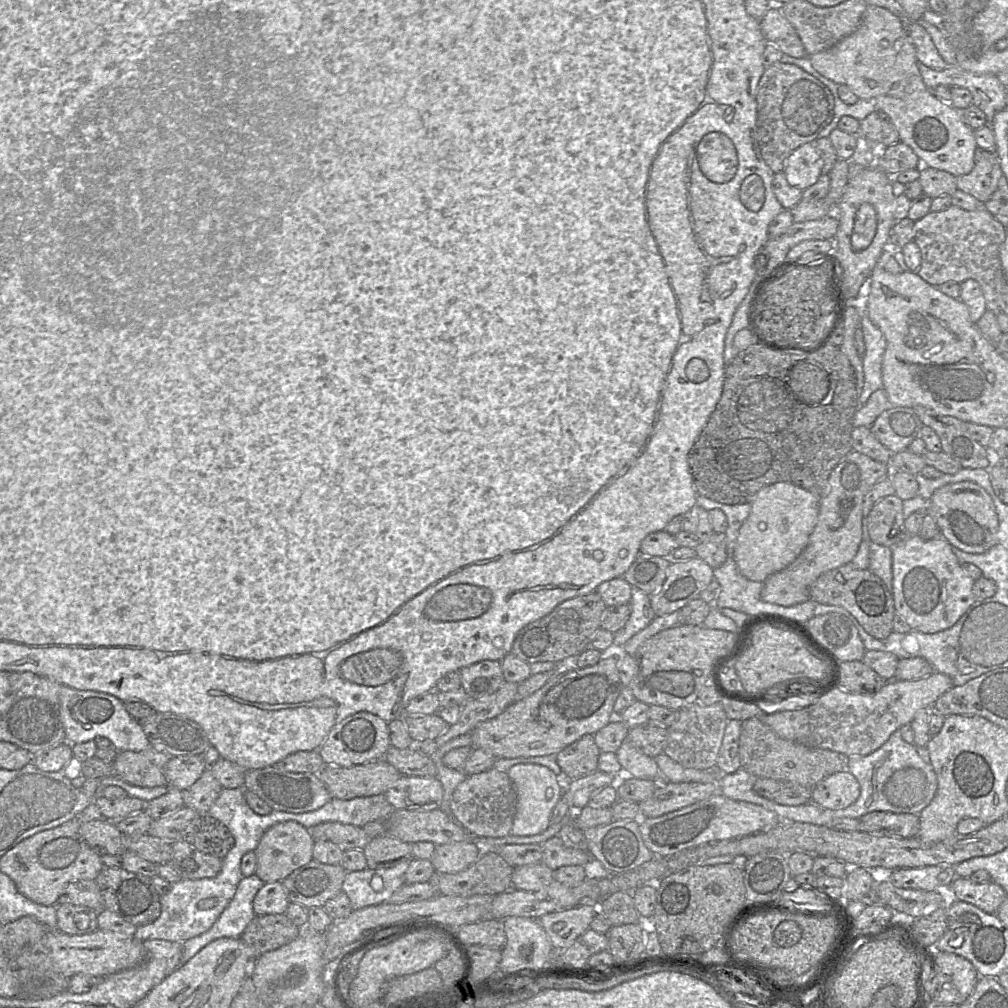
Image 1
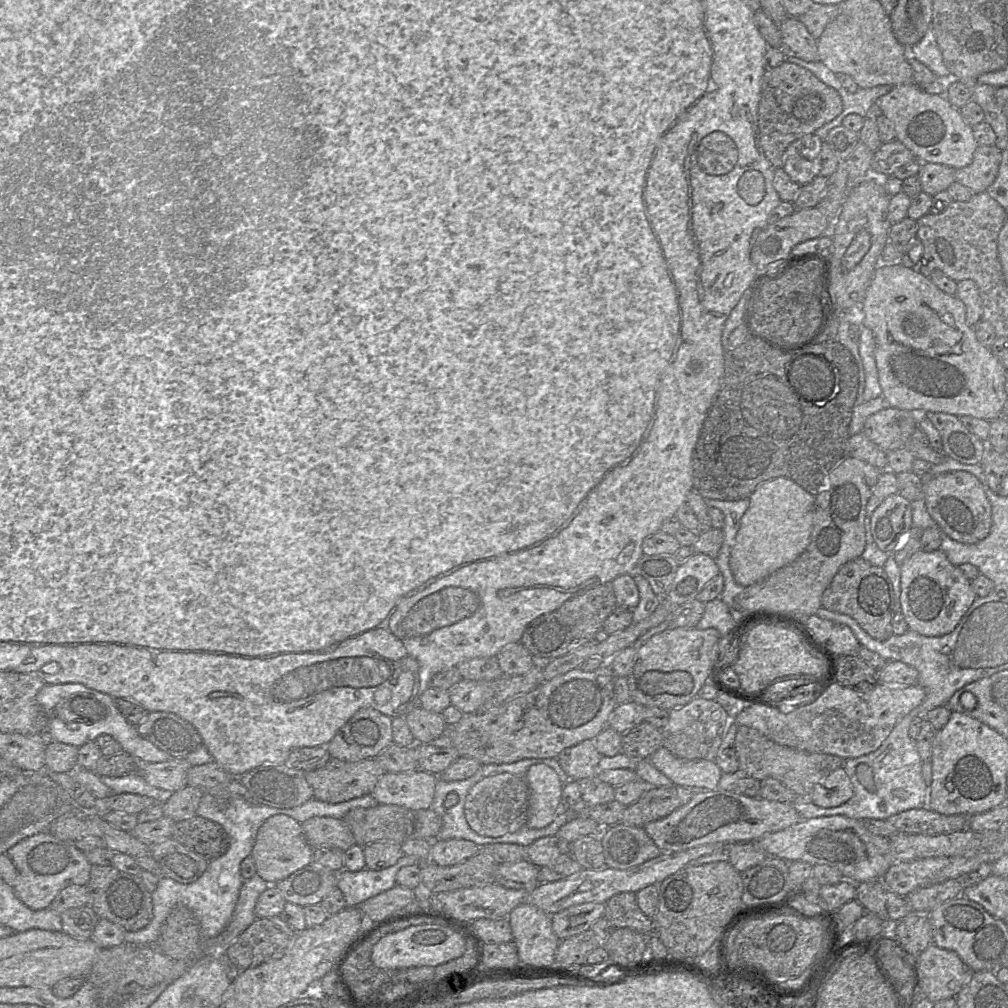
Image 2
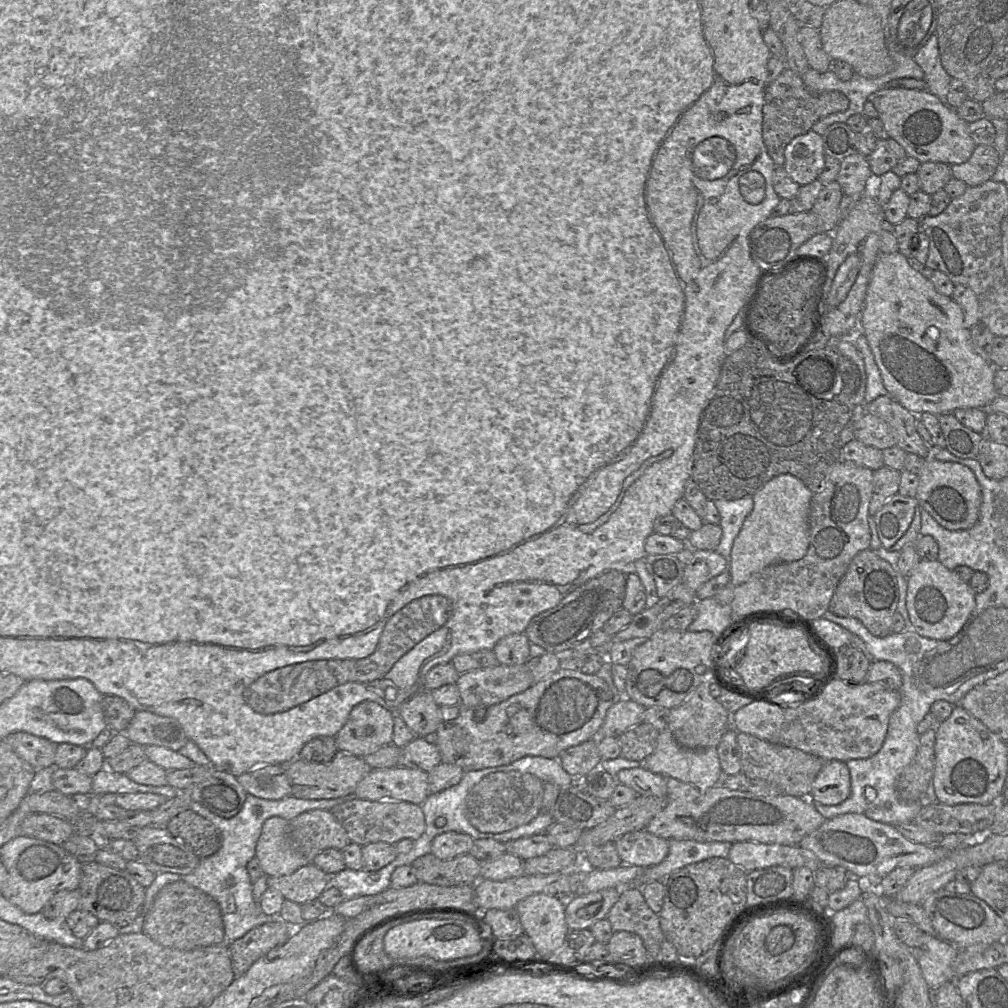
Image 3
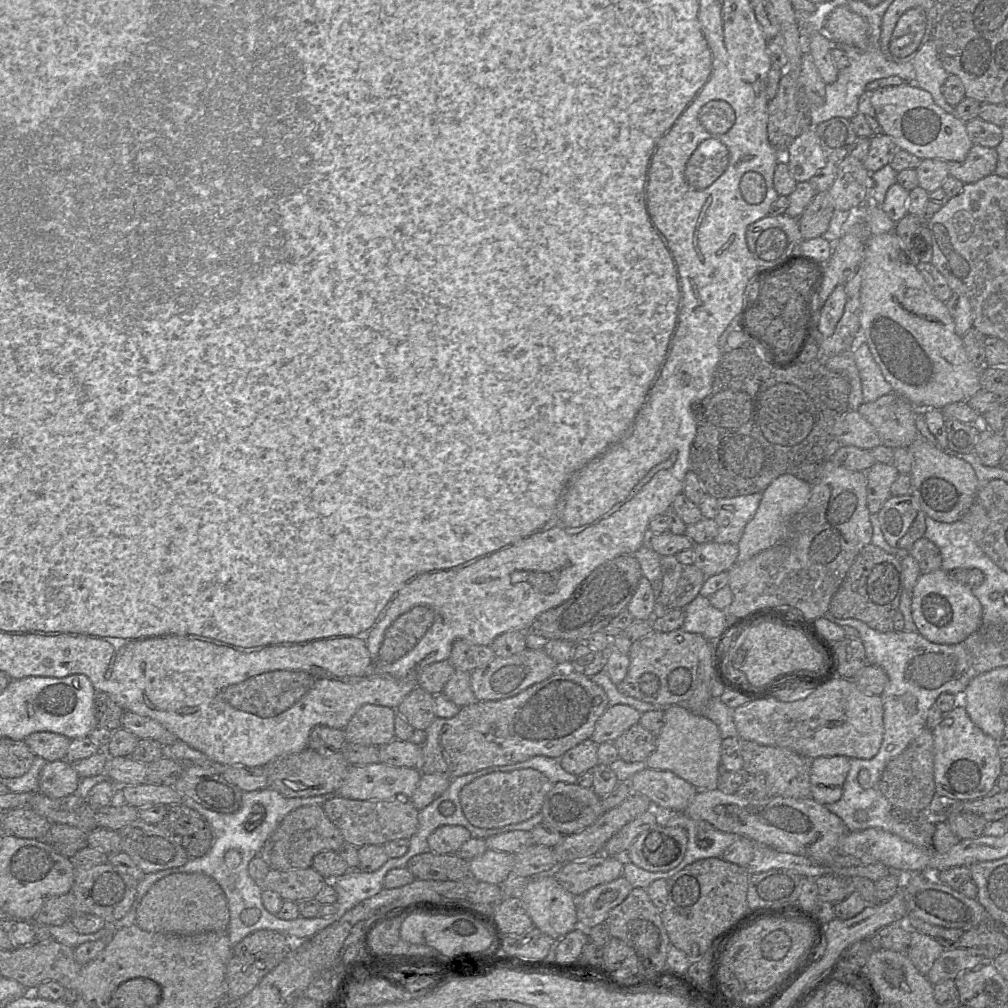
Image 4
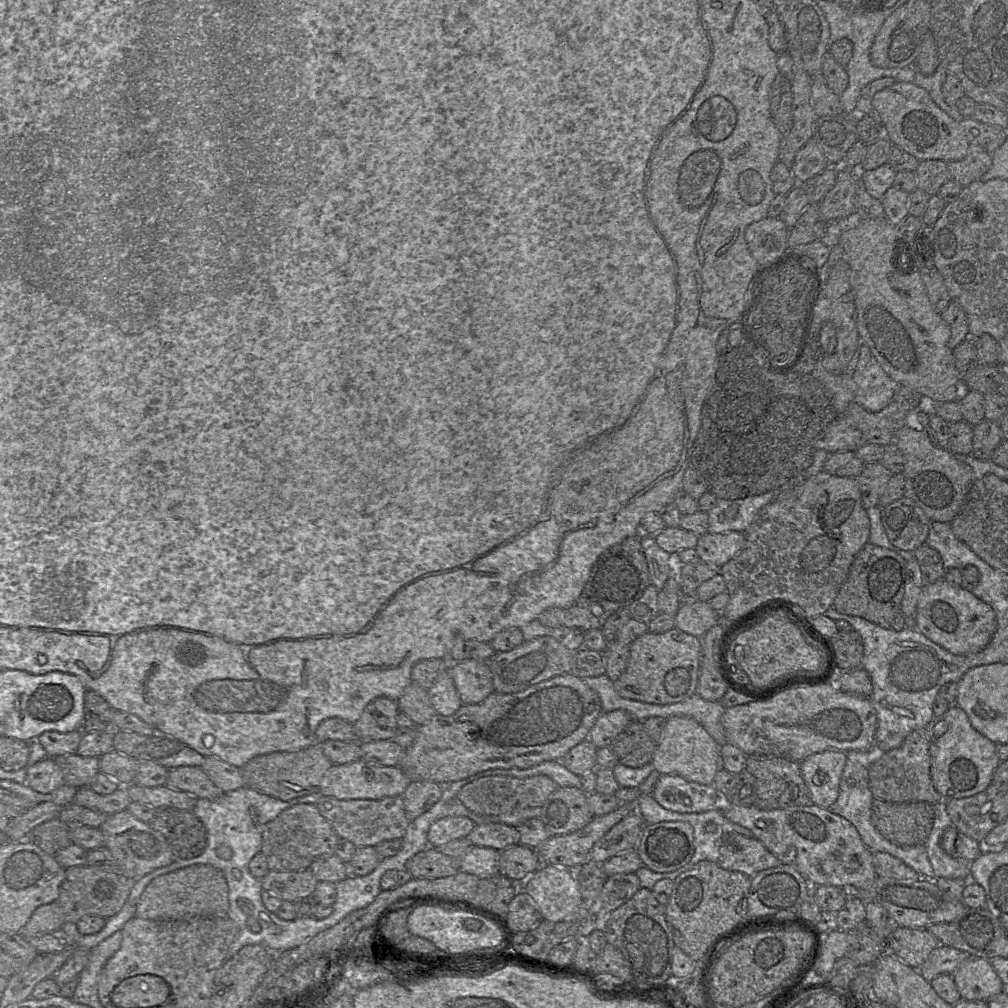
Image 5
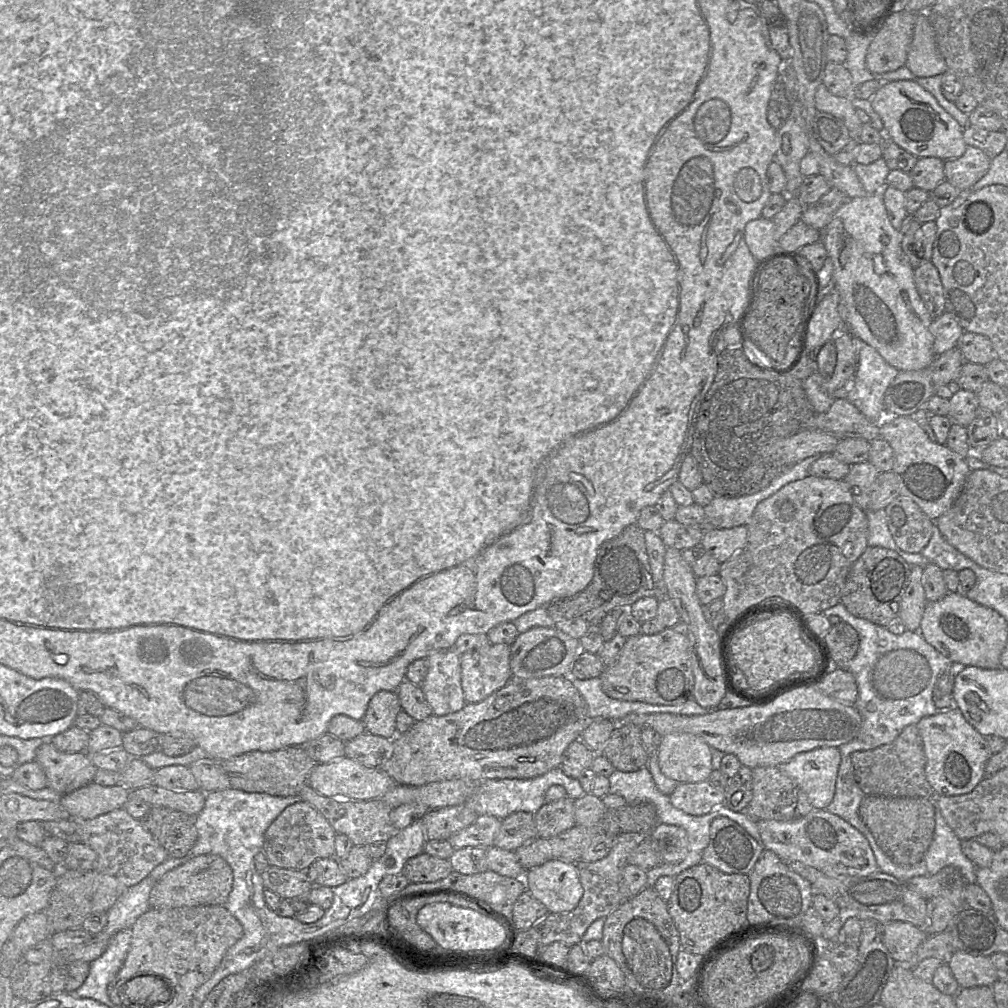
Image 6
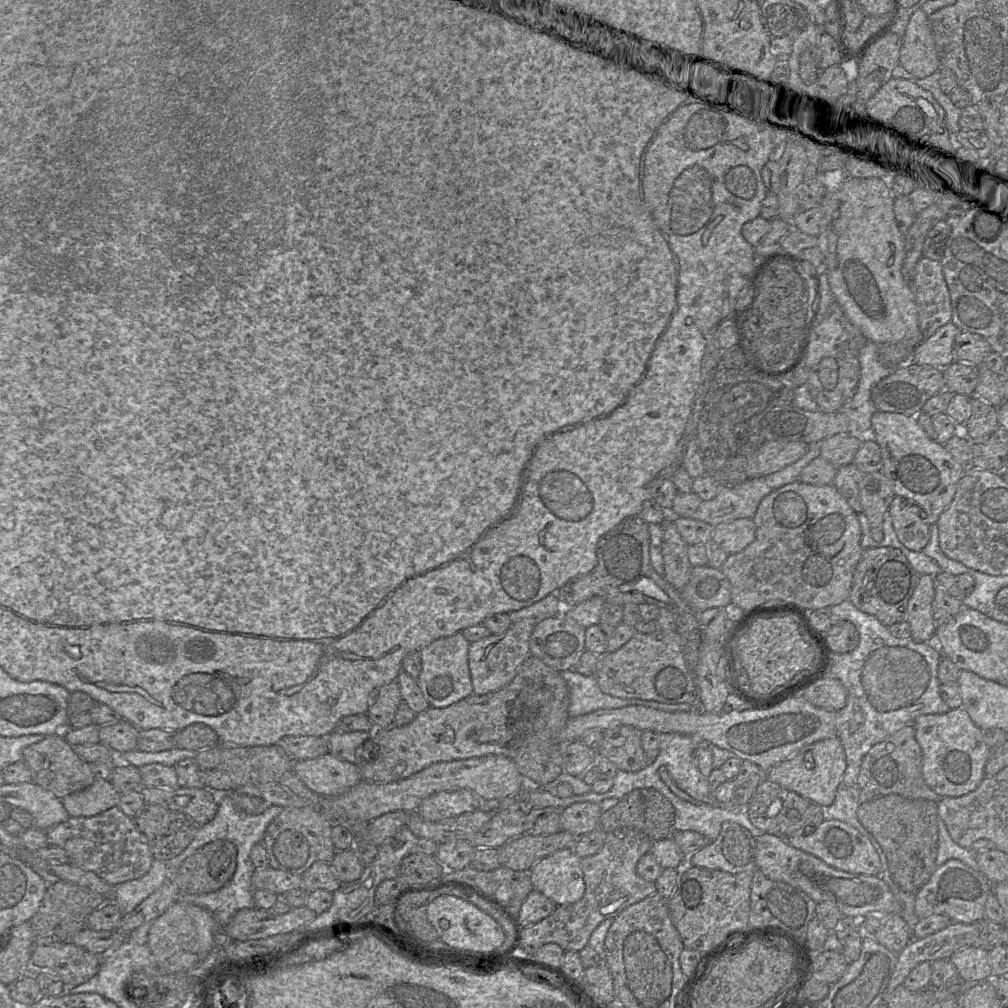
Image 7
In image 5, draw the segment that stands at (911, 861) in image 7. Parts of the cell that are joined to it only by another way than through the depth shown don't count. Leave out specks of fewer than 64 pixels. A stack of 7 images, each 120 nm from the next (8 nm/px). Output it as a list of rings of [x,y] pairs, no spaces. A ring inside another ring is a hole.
[[[875,798],[871,806],[871,823],[896,845],[925,845],[934,824],[934,805],[927,802],[888,803]]]

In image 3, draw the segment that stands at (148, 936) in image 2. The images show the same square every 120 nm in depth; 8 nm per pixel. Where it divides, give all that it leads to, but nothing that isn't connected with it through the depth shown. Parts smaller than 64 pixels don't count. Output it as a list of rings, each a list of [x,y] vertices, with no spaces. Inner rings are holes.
[[[248,793],[241,810],[232,818],[218,816],[202,804],[193,801],[191,809],[210,820],[222,833],[223,843],[221,848],[211,856],[201,858],[195,870],[188,875],[168,872],[157,873],[153,883],[146,889],[142,913],[132,923],[118,928],[119,932],[121,934],[141,933],[144,918],[152,907],[158,892],[165,885],[179,880],[200,889],[218,903],[223,920],[226,943],[241,938],[256,926],[278,918],[266,915],[260,908],[259,901],[268,889],[268,876],[263,874],[255,882],[252,882],[246,868],[248,862],[255,857],[256,845],[265,820],[272,816],[280,816],[290,823],[292,819],[303,812],[314,809],[330,811],[333,807],[356,798],[356,795],[352,793],[333,799],[301,799],[290,795],[279,800],[269,800]]]

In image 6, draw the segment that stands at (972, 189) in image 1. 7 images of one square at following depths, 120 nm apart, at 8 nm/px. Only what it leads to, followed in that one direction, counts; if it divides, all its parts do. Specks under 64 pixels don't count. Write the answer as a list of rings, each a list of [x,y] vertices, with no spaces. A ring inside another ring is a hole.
[[[967,145],[962,156],[944,161],[945,180],[958,190],[971,189],[987,173],[990,163],[981,149]]]

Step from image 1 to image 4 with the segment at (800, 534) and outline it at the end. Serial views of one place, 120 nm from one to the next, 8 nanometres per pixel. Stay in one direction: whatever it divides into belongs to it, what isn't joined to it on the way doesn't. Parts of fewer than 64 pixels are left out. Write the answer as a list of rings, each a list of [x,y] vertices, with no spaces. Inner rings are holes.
[[[784,474],[774,480],[763,492],[754,517],[746,525],[738,543],[738,562],[749,560],[760,552],[782,543],[788,536],[791,519],[806,505],[811,485],[793,475]]]

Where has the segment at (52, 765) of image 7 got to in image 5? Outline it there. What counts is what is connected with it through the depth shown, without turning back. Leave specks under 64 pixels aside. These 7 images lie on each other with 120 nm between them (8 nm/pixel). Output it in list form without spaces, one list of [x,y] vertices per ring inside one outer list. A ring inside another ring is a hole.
[[[73,753],[57,756],[54,760],[63,771],[63,785],[71,785],[77,789],[89,785],[100,771],[98,757],[81,756],[78,753]]]

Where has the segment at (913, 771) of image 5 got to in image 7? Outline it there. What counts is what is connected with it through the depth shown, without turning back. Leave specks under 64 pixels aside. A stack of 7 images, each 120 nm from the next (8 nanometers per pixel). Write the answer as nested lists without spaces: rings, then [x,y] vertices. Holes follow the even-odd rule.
[[[909,724],[875,744],[863,758],[858,775],[862,802],[890,794],[907,799],[939,802],[942,798],[925,782],[922,774],[922,749],[916,739],[913,724]]]

